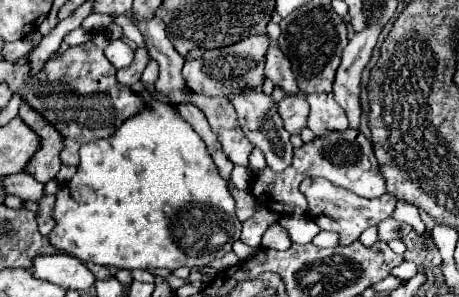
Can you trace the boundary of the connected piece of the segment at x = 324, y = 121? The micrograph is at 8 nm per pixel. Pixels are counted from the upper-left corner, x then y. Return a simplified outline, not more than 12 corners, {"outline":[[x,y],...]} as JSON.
{"outline":[[332,93],[308,95],[308,127],[316,137],[348,129]]}

